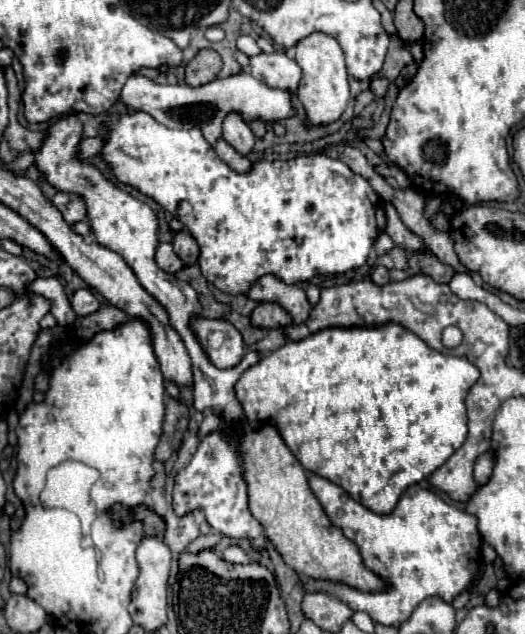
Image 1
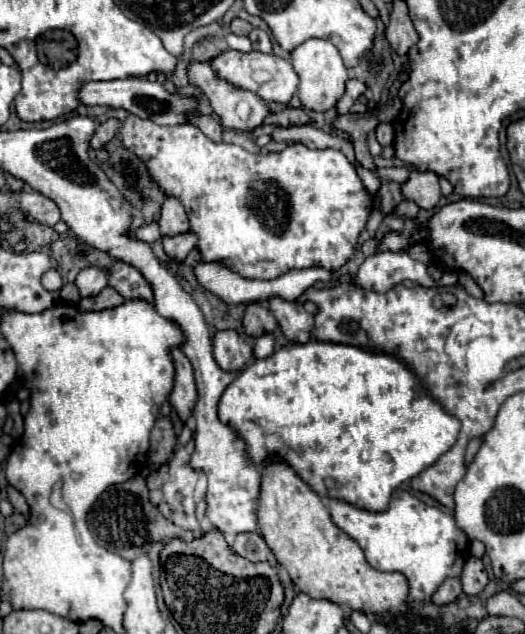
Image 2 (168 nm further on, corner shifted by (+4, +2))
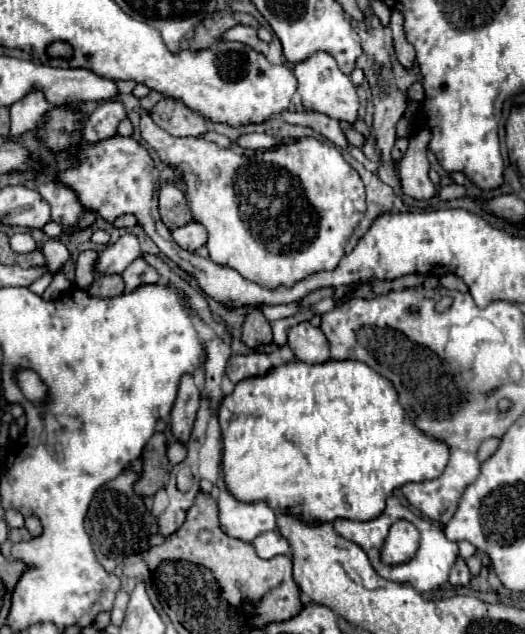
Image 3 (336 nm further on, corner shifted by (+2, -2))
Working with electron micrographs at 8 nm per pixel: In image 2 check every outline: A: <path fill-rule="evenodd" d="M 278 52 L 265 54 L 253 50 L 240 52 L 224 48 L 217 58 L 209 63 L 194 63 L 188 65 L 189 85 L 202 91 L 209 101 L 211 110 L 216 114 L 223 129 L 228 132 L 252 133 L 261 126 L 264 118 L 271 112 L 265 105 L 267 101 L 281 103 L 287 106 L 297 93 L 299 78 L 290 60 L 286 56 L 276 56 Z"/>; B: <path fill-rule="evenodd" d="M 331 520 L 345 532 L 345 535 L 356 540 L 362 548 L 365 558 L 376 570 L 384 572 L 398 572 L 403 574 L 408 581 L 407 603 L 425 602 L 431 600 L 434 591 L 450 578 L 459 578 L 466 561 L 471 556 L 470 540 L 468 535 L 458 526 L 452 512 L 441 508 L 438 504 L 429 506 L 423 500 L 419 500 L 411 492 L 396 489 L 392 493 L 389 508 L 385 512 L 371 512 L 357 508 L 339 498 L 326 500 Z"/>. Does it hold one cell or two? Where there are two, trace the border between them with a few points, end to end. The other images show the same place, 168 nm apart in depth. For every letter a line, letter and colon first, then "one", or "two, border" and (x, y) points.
A: two, border (209, 63), (221, 77), (224, 77), (238, 87), (250, 89), (264, 102)
B: one

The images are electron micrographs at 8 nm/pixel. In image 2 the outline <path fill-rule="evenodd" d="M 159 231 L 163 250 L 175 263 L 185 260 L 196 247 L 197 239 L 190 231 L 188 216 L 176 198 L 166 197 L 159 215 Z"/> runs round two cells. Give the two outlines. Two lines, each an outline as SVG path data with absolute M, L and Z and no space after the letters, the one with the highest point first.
M166 197L159 215L161 237L173 237L190 231L189 220L182 203L176 198Z
M192 231L178 236L163 236L161 238L164 252L175 263L185 260L189 252L196 247L197 243L197 239Z

